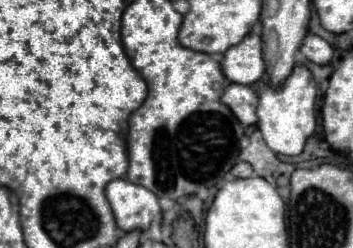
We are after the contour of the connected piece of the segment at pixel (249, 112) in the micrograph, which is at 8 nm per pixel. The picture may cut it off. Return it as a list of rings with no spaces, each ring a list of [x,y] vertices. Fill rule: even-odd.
[[[228,84],[220,100],[232,110],[232,114],[238,118],[242,126],[252,126],[258,122],[258,116],[256,116],[258,94],[250,86]]]

